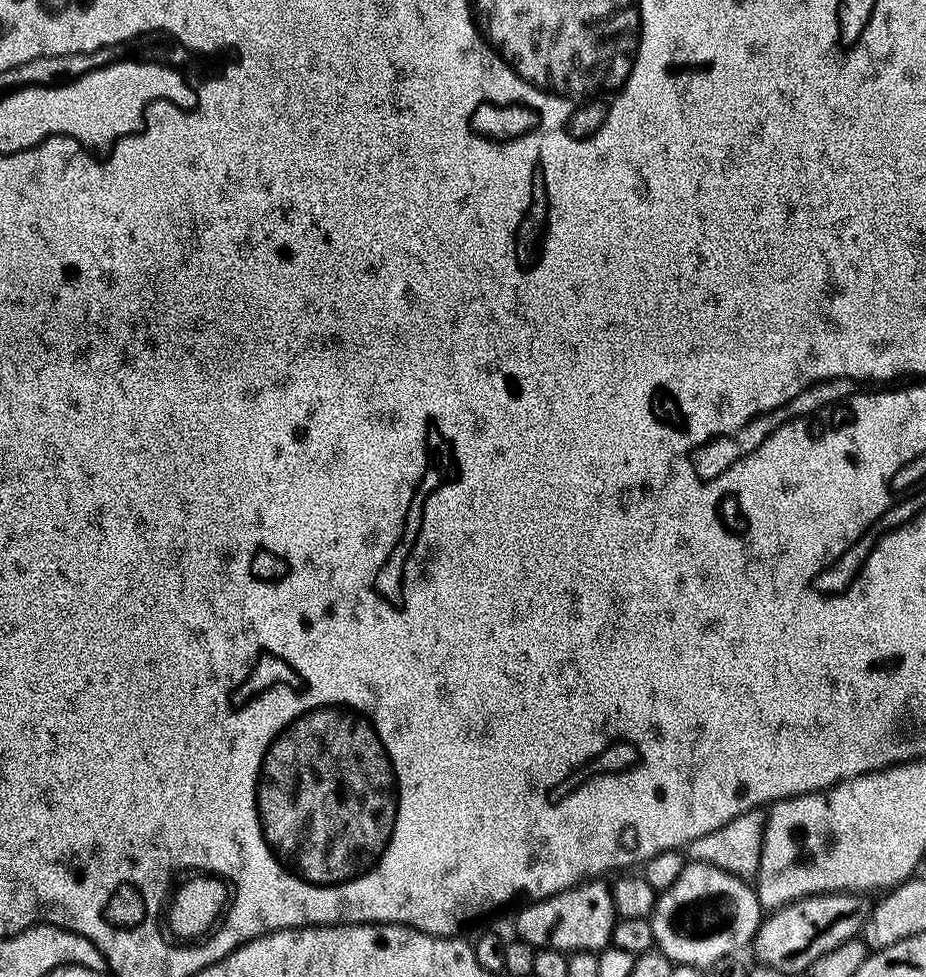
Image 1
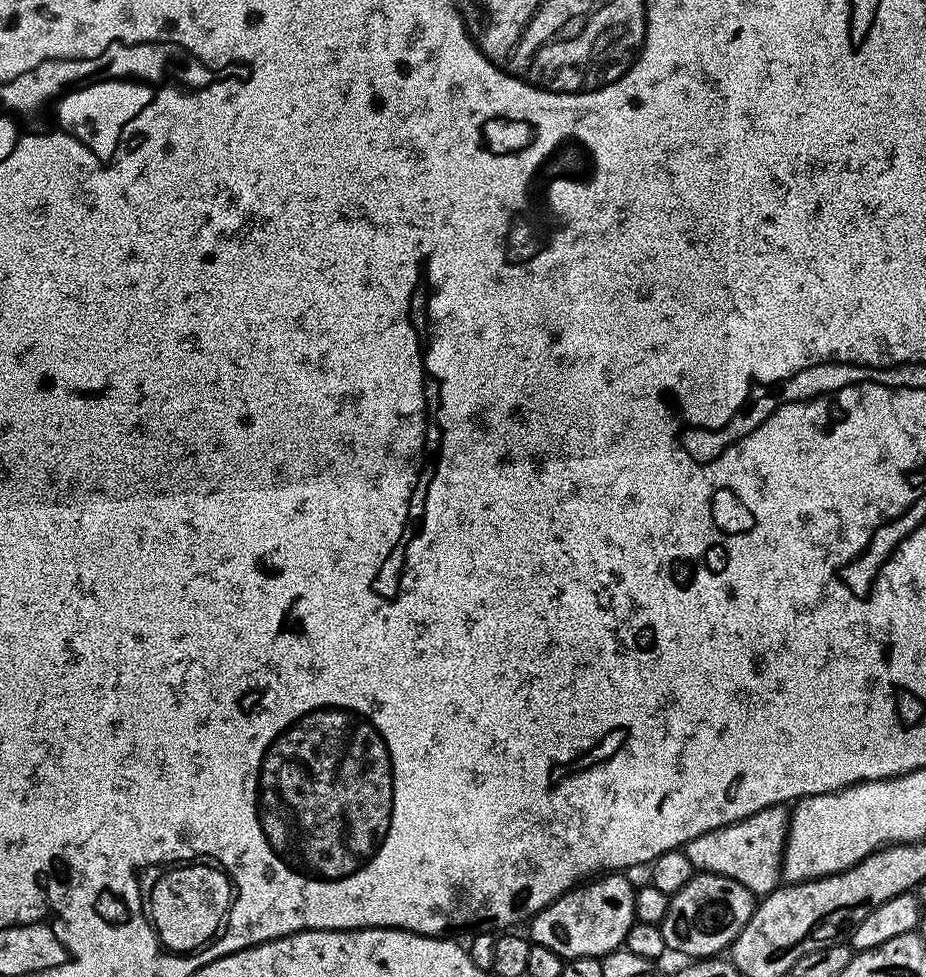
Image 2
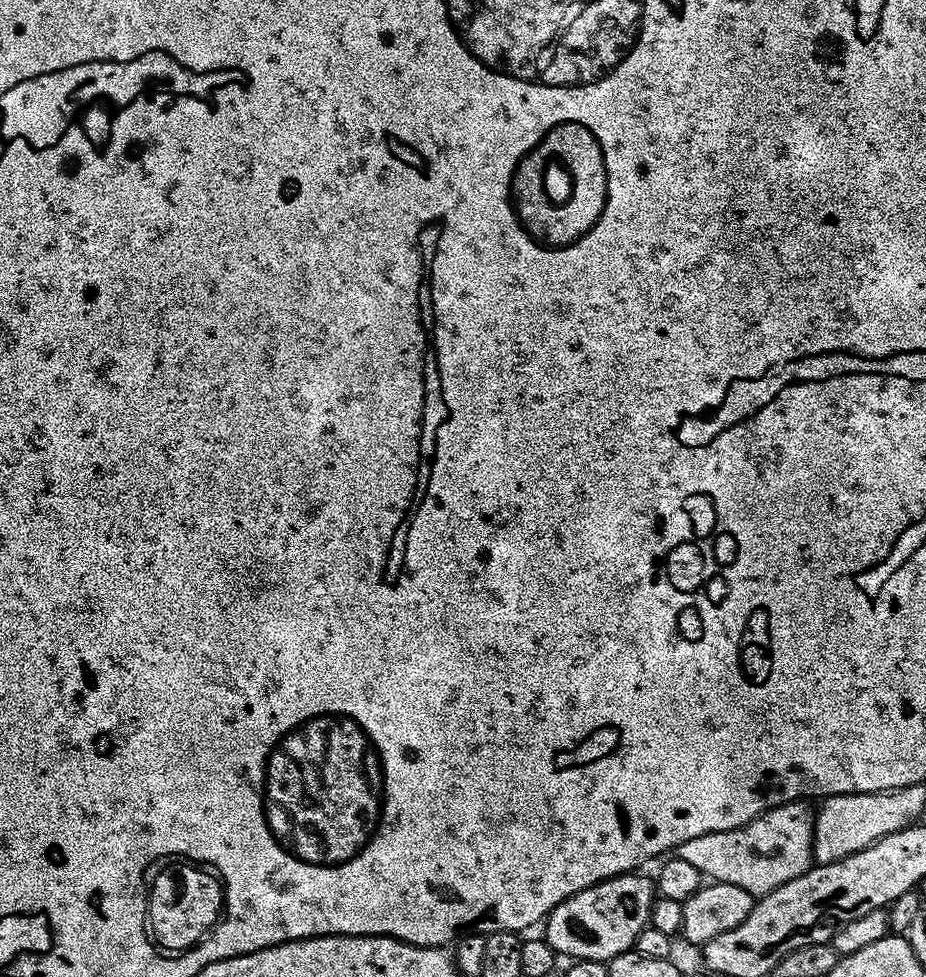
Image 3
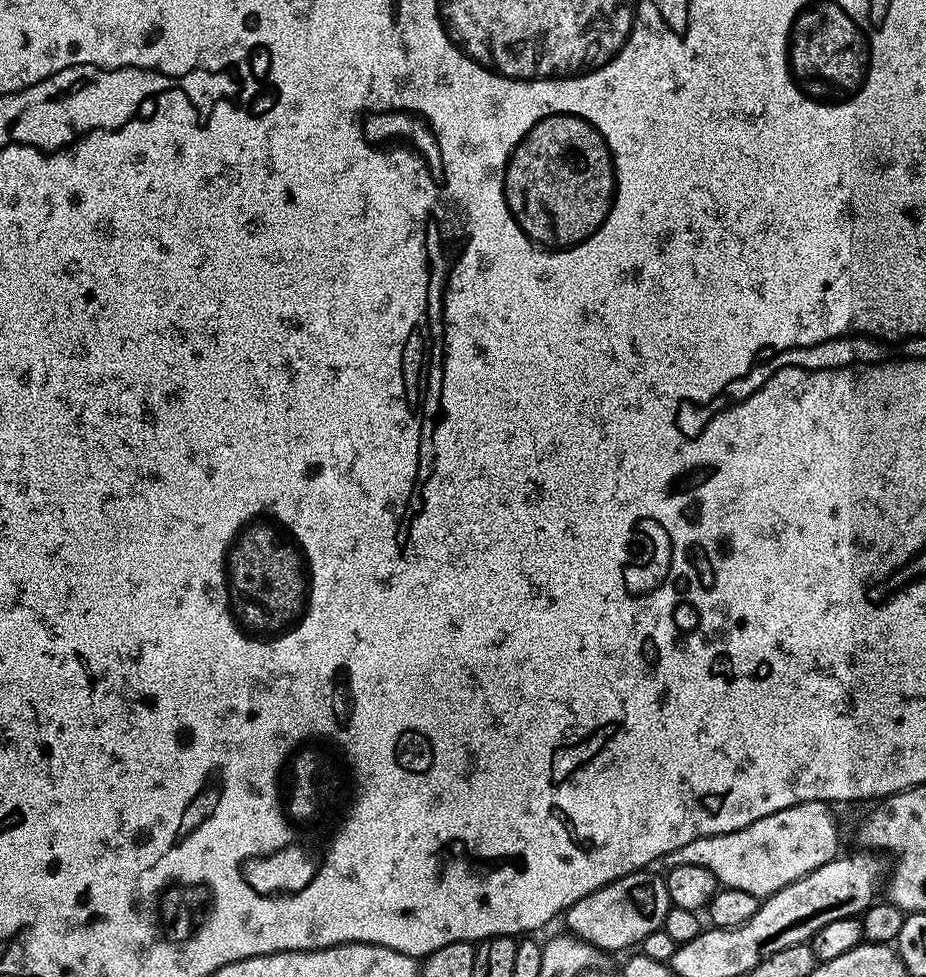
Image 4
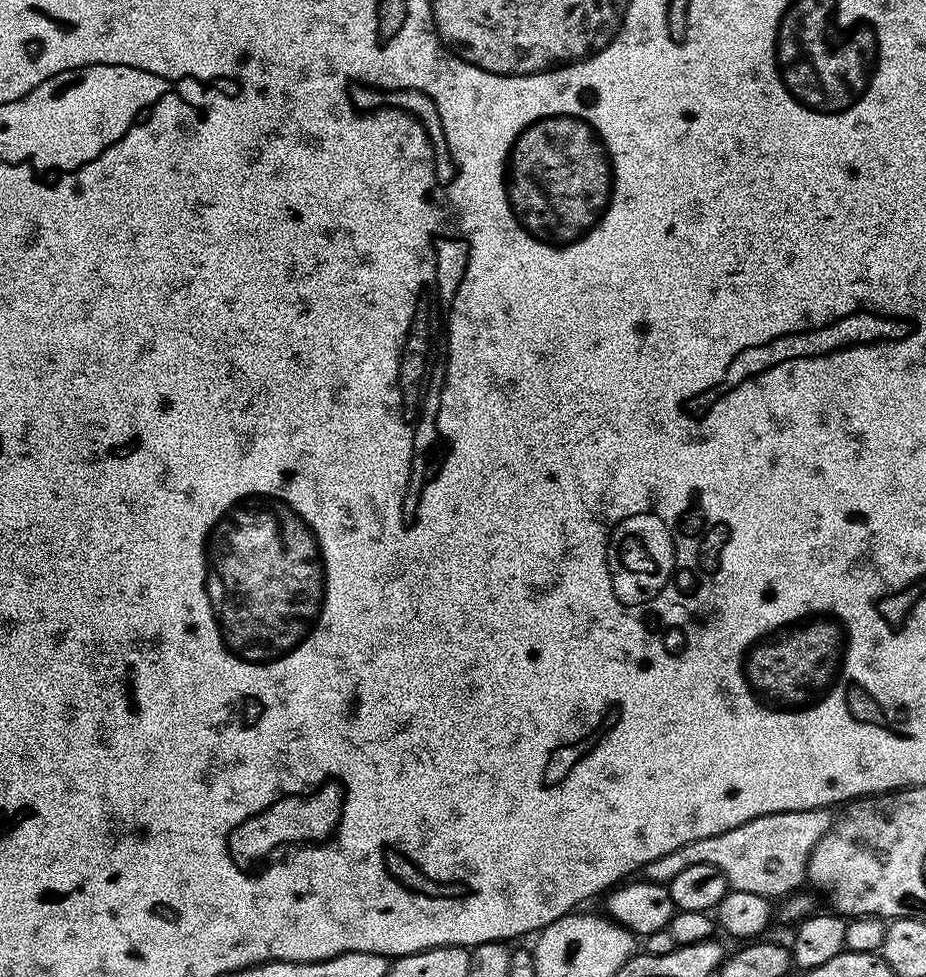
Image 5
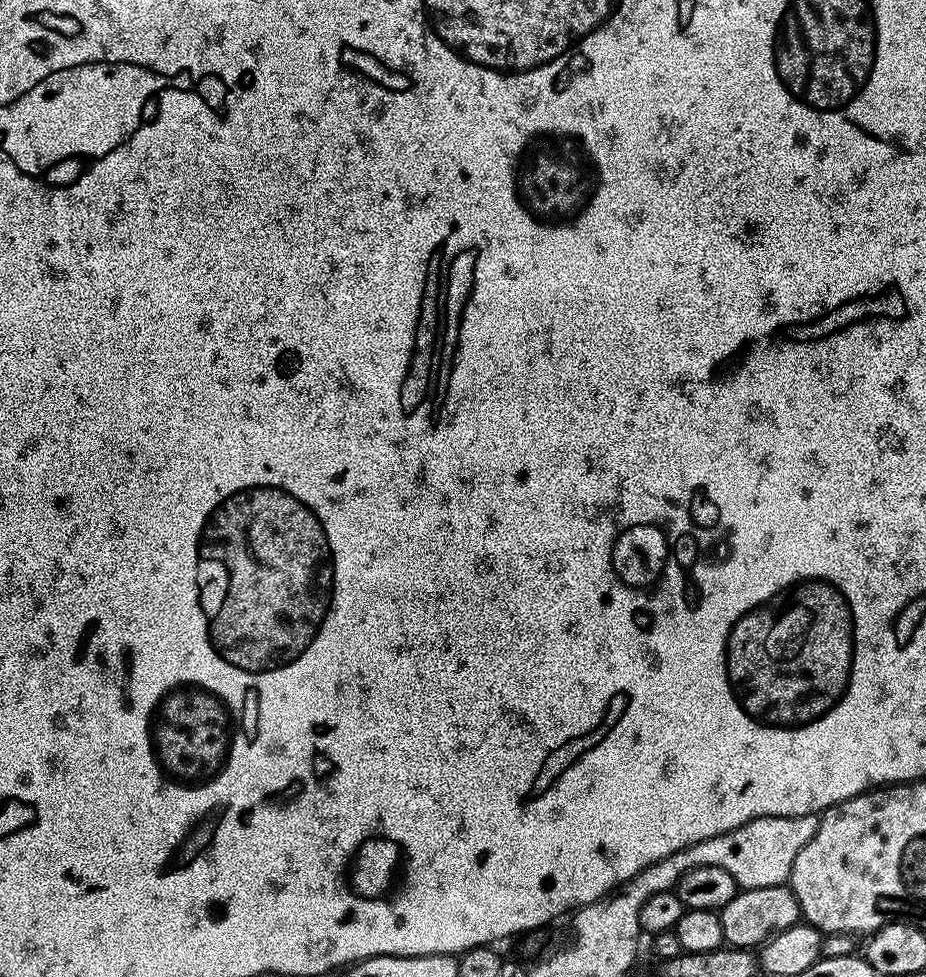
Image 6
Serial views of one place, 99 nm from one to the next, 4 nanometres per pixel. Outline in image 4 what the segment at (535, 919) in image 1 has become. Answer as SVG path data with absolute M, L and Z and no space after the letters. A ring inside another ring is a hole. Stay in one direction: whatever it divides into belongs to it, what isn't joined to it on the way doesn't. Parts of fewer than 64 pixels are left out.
M652 870L631 872L629 876L618 878L574 902L574 906L570 906L566 913L567 931L611 954L631 944L632 947L639 946L646 934L654 934L654 930L663 928L671 907L673 902L668 893L667 879L663 875L655 876Z

